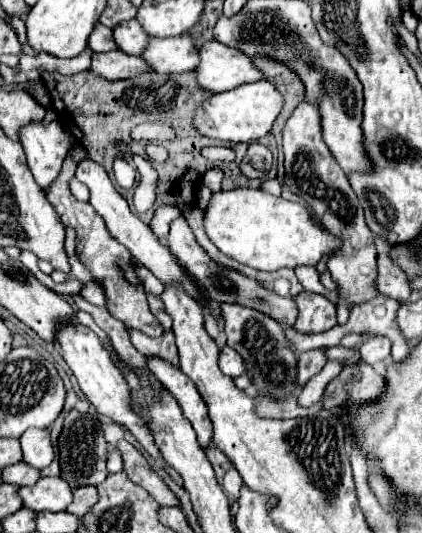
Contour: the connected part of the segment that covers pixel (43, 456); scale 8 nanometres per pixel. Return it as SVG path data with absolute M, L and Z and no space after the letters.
M28 429L22 437L22 453L24 453L24 461L32 467L44 469L54 461L54 447L52 447L52 439L50 439L50 429Z

